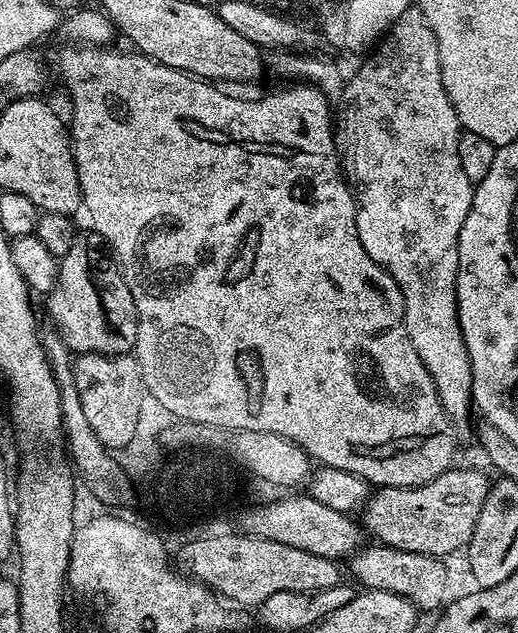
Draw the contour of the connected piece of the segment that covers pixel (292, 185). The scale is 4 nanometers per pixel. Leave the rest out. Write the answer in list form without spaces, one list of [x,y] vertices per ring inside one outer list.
[[[68,46],[60,52],[56,60],[56,68],[60,71],[60,80],[72,99],[72,120],[70,119],[70,139],[72,141],[72,153],[80,179],[80,198],[83,211],[88,211],[88,220],[92,223],[91,231],[110,249],[115,263],[124,274],[124,281],[134,298],[136,307],[136,346],[134,359],[140,368],[144,379],[144,387],[147,395],[152,396],[174,416],[177,421],[190,423],[210,423],[212,426],[237,427],[244,431],[266,431],[270,434],[280,435],[292,443],[296,443],[307,456],[311,457],[317,465],[325,468],[337,468],[346,470],[350,474],[358,474],[358,478],[367,480],[369,485],[381,488],[416,488],[420,484],[429,484],[438,474],[447,472],[453,467],[452,455],[456,452],[456,436],[454,425],[449,420],[446,410],[442,410],[442,402],[438,398],[438,390],[434,386],[434,378],[430,378],[430,370],[422,366],[422,358],[418,358],[418,350],[414,342],[410,342],[410,334],[406,334],[406,322],[404,321],[404,299],[400,293],[400,287],[394,282],[392,275],[385,270],[370,254],[366,254],[366,246],[362,246],[362,238],[358,238],[358,226],[356,225],[357,197],[348,189],[344,176],[340,173],[341,161],[338,159],[338,140],[334,135],[334,112],[328,109],[330,100],[316,87],[308,83],[292,82],[289,88],[276,88],[257,100],[239,100],[228,92],[223,92],[223,87],[215,83],[201,80],[199,76],[190,76],[187,72],[179,72],[177,68],[171,68],[151,60],[149,56],[141,56],[135,50],[128,52],[108,52],[107,47],[100,46]]]

